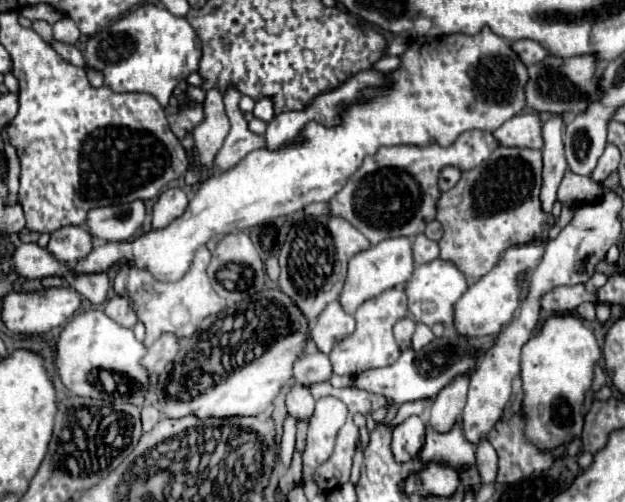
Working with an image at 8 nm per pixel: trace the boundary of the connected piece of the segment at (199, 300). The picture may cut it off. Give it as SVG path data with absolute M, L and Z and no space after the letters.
M203 244L193 256L189 272L177 282L155 280L151 272L147 272L145 268L137 268L131 262L121 262L113 288L123 290L121 294L125 294L131 300L131 308L135 310L137 318L145 324L147 328L145 346L151 346L161 334L175 334L179 338L191 338L203 318L211 314L219 314L223 308L227 308L227 302L221 296L217 296L217 292L211 288L211 282L207 278L205 270L207 270L209 258L211 258L211 252Z

